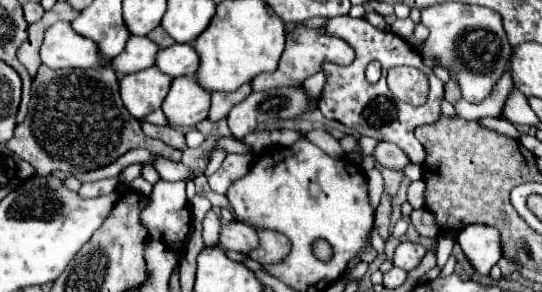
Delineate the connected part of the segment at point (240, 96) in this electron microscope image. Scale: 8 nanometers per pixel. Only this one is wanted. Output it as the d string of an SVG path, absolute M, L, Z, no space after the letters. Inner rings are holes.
M242 84L242 88L234 90L234 92L212 92L212 108L210 108L210 120L220 120L224 116L228 116L230 108L238 102L242 102L248 94L252 92L250 84Z

